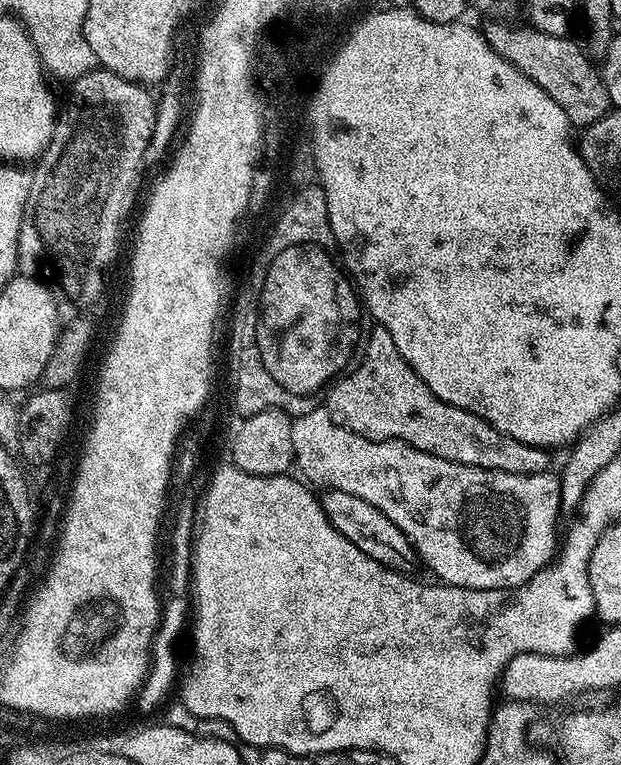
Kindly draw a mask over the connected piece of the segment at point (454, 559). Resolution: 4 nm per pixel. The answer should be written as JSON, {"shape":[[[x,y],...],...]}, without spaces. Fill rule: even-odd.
{"shape":[[[324,406],[293,419],[292,441],[295,467],[300,467],[299,475],[309,485],[321,484],[319,487],[324,490],[346,490],[346,494],[354,494],[354,498],[362,498],[382,510],[382,514],[406,534],[422,564],[436,575],[433,577],[442,578],[445,584],[511,590],[534,578],[545,562],[553,559],[558,546],[556,519],[562,516],[560,477],[555,471],[534,473],[525,478],[522,474],[455,464],[429,452],[421,453],[401,440],[367,440],[335,424]]]}

